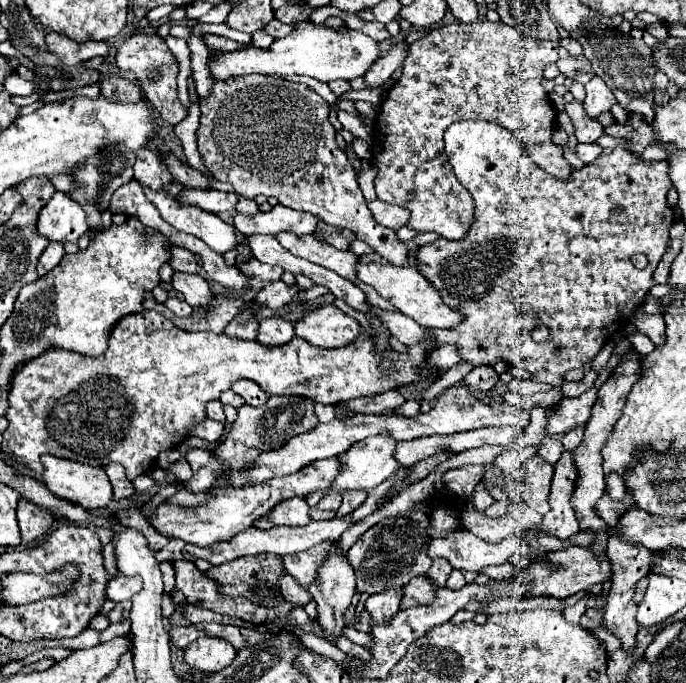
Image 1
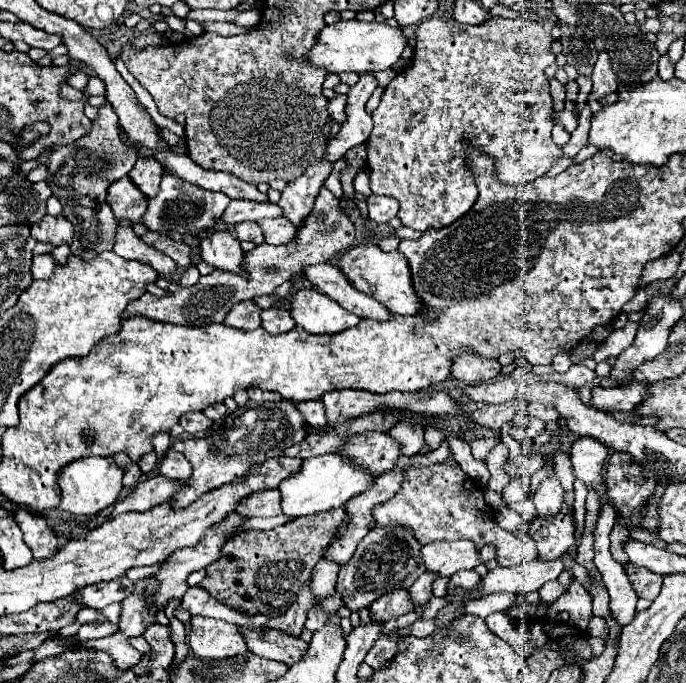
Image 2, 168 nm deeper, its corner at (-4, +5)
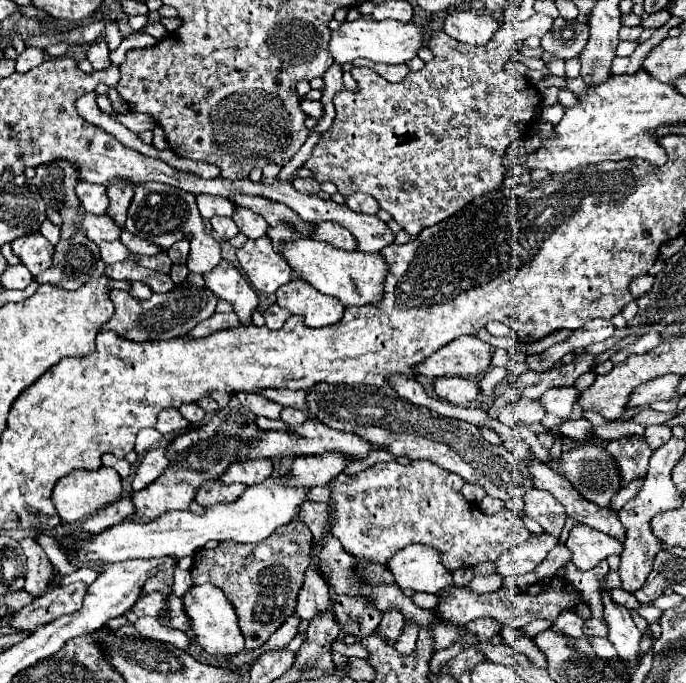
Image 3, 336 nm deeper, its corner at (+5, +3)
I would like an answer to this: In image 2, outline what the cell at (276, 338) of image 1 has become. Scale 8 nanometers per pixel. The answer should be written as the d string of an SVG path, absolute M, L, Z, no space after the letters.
M270 307L270 309L264 309L262 311L262 327L268 331L268 333L288 333L292 327L294 327L294 319L290 317L288 309L284 307Z

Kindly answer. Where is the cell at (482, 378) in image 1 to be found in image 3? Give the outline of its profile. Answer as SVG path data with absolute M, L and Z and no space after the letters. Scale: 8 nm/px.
M463 335L435 351L417 371L427 377L479 377L491 367L495 347L473 335Z

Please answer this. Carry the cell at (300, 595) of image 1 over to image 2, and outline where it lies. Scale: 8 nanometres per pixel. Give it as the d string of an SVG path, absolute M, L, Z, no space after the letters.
M312 607L308 610L305 627L312 632L316 632L321 630L327 621L328 618L321 611L316 611Z

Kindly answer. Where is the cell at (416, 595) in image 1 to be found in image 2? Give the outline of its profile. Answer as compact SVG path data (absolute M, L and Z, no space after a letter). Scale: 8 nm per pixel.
M392 591L392 593L386 593L382 597L378 597L368 609L370 609L370 619L376 623L382 623L382 621L388 621L388 619L394 619L394 617L400 617L402 613L408 613L412 611L414 605L410 605L408 601L408 591Z

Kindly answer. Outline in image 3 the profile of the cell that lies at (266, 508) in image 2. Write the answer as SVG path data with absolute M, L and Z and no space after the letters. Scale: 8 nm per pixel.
M219 479L217 481L209 481L205 485L201 485L201 489L197 491L195 501L203 507L213 507L217 503L235 503L243 493L245 493L245 485L235 483L235 485L223 485Z

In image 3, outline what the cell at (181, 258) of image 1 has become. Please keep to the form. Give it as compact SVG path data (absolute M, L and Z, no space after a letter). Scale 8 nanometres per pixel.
M123 231L123 233L121 233L121 241L123 241L125 247L129 247L131 251L135 251L135 253L139 253L139 255L147 255L147 257L159 255L159 253L163 251L163 249L161 249L159 245L155 245L153 241L145 241L145 239L137 237L137 235L131 235L129 231Z

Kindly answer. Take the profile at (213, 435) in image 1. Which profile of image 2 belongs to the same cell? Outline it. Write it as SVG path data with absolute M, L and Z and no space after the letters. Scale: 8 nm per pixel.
M184 413L180 417L180 425L184 427L184 431L192 435L200 435L212 427L212 421L204 413Z

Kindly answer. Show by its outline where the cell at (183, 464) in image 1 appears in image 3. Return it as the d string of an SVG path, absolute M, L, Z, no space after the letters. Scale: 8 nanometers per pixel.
M157 447L145 453L145 457L141 459L139 467L137 467L137 475L133 479L133 491L141 491L147 485L151 485L167 467L167 457L165 457L165 449Z

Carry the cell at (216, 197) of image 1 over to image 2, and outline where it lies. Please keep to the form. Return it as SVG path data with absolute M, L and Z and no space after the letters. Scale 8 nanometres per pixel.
M164 173L162 181L160 181L160 191L156 197L152 197L148 201L148 209L142 215L140 223L154 233L182 233L182 235L196 235L196 231L200 229L212 229L212 217L218 219L222 215L222 209L226 209L226 205L230 203L230 199L222 193L210 193L202 187L196 187L172 173Z

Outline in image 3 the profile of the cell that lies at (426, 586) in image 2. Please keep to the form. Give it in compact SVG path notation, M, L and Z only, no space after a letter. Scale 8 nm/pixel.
M389 611L383 615L383 621L377 627L377 633L381 633L387 641L397 641L405 625L405 615L401 611Z

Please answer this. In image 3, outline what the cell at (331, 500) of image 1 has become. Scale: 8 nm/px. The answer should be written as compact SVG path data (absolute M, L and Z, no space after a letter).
M303 521L279 527L265 541L257 545L225 541L219 543L215 549L197 551L191 569L191 579L193 585L213 583L225 593L229 603L235 607L241 633L245 635L245 649L253 651L259 649L289 615L293 615L305 567L311 561L309 559L309 553L313 549L311 543L313 535Z

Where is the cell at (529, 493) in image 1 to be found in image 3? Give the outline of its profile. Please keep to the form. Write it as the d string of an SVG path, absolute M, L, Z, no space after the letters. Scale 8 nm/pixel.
M535 487L525 493L525 513L551 535L559 535L567 519L563 505L549 491L541 491Z

